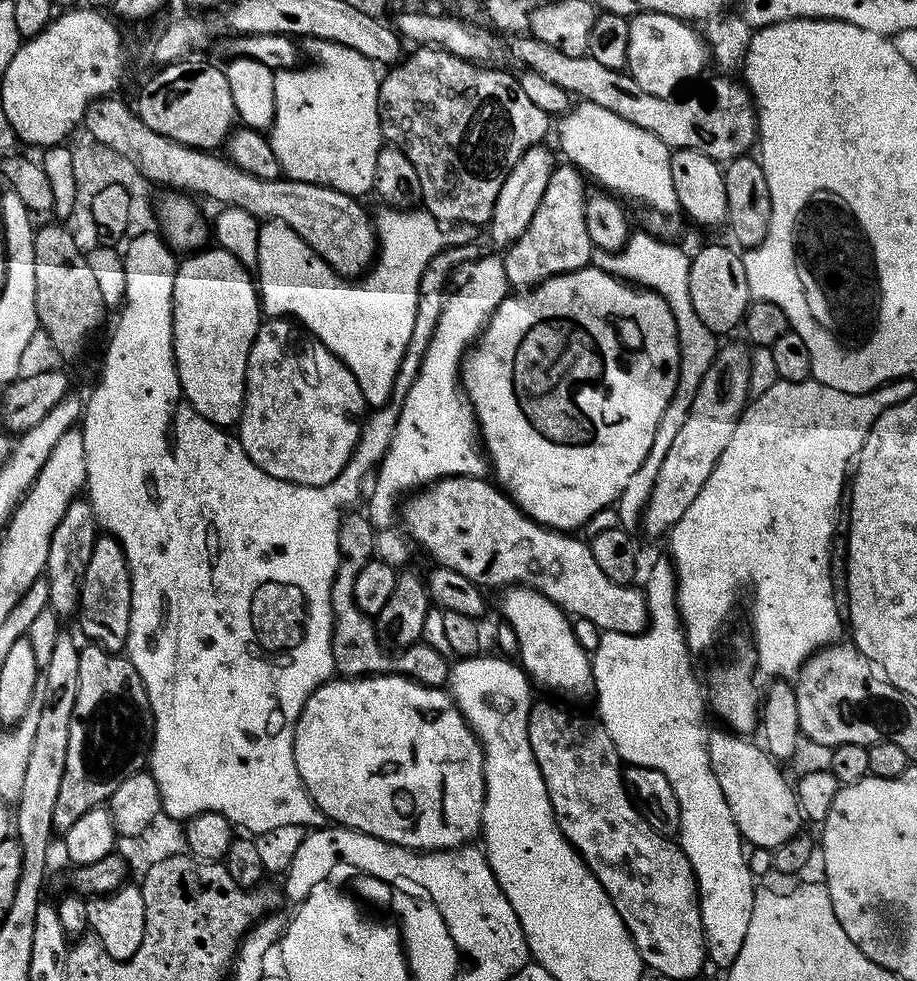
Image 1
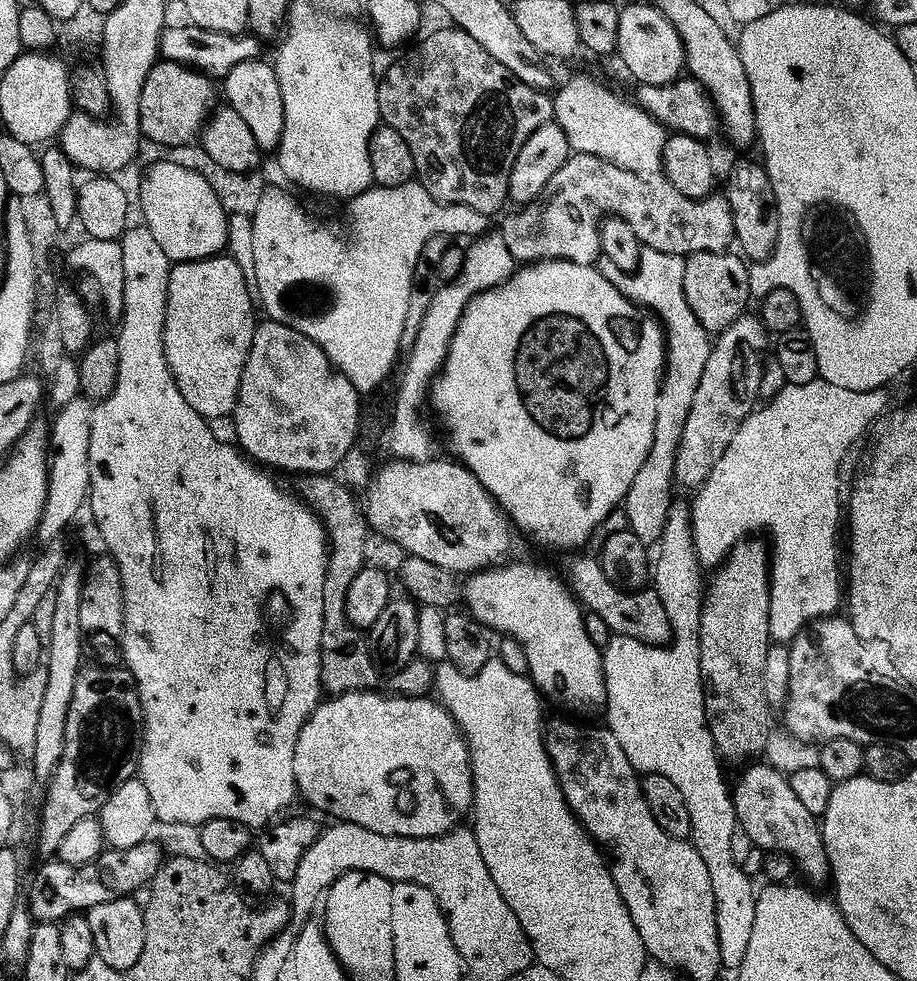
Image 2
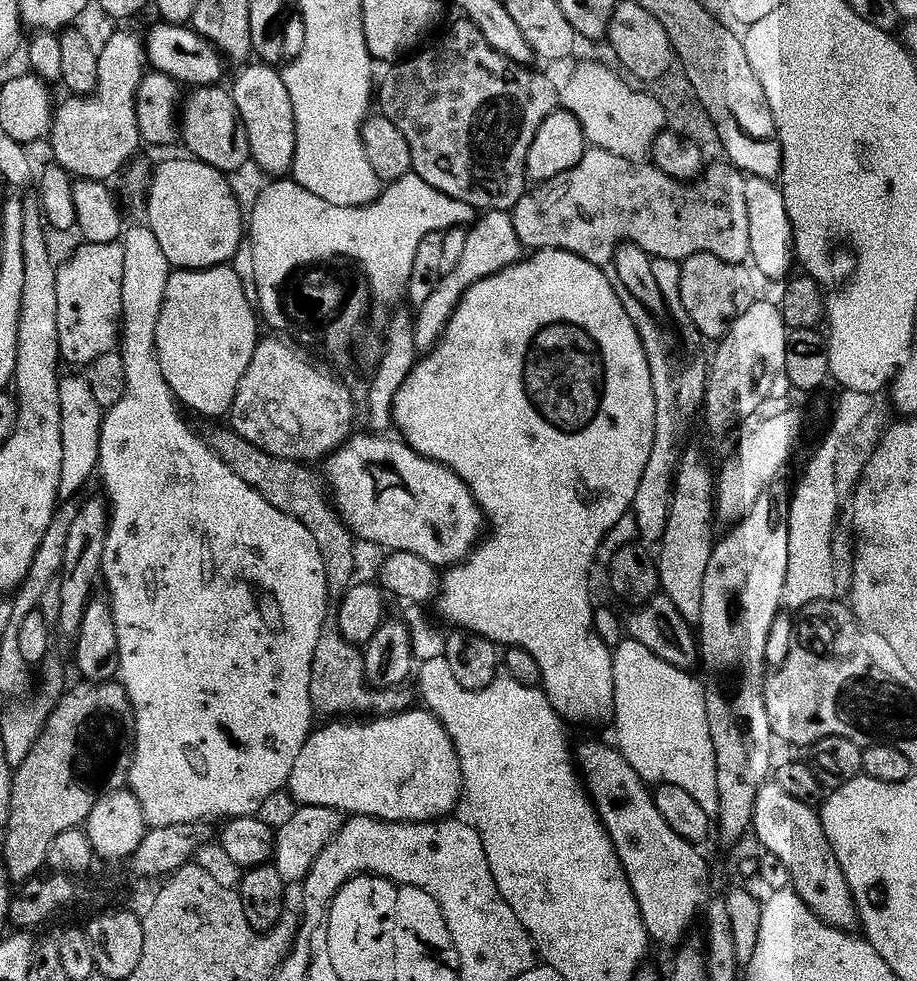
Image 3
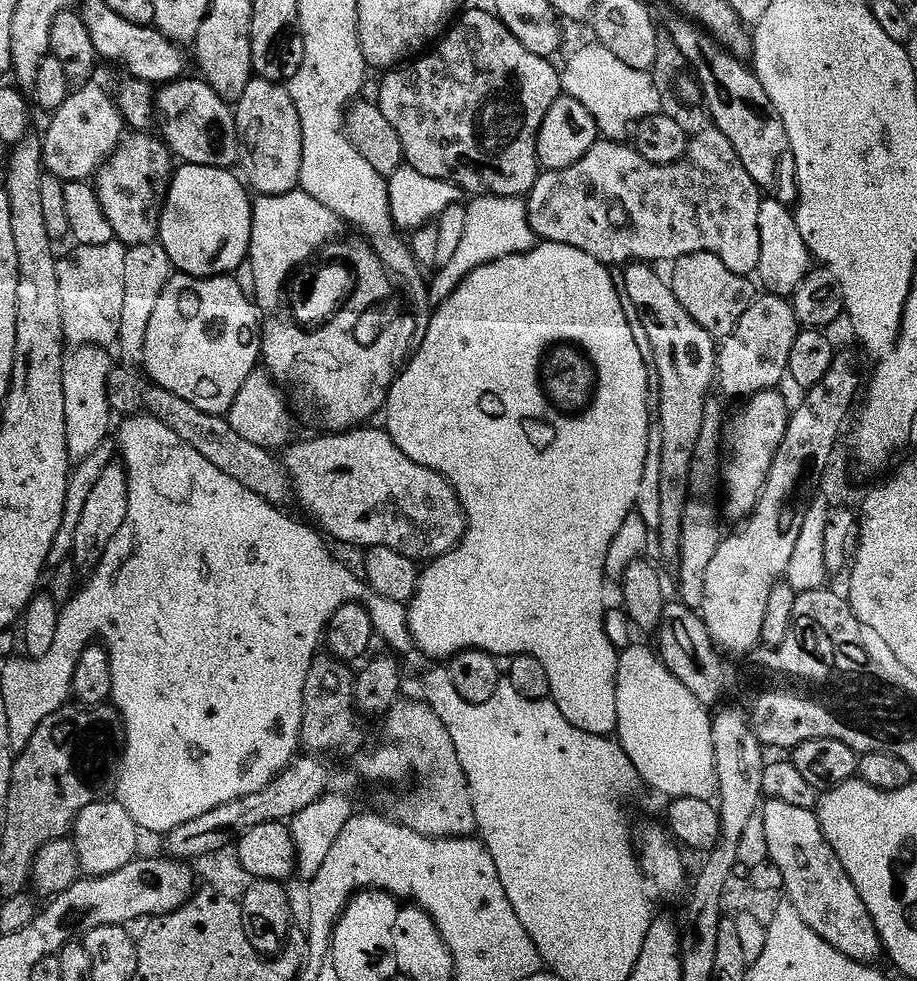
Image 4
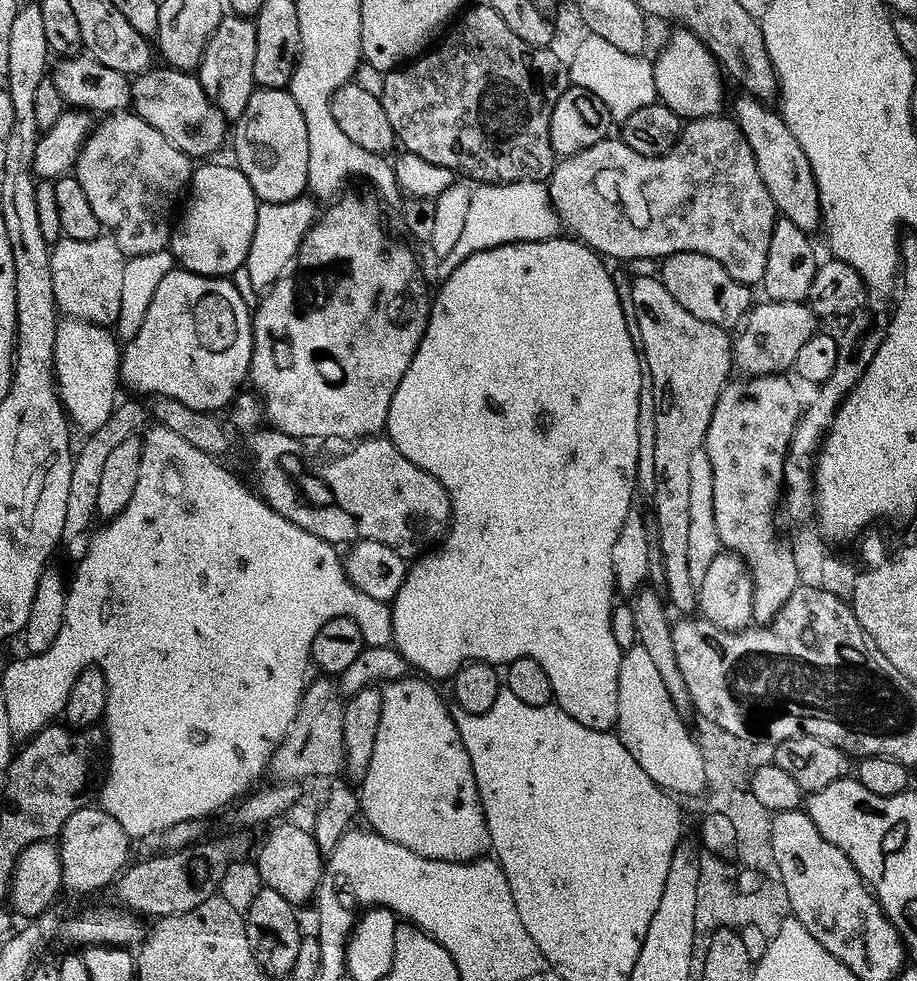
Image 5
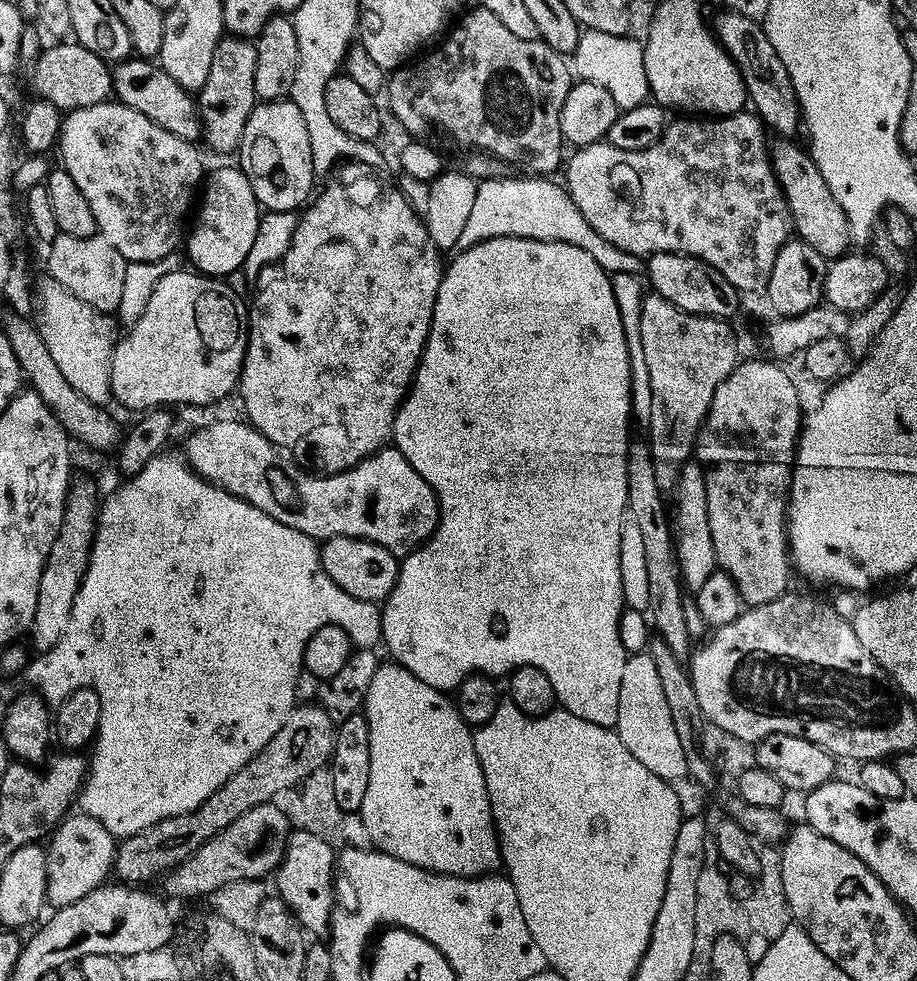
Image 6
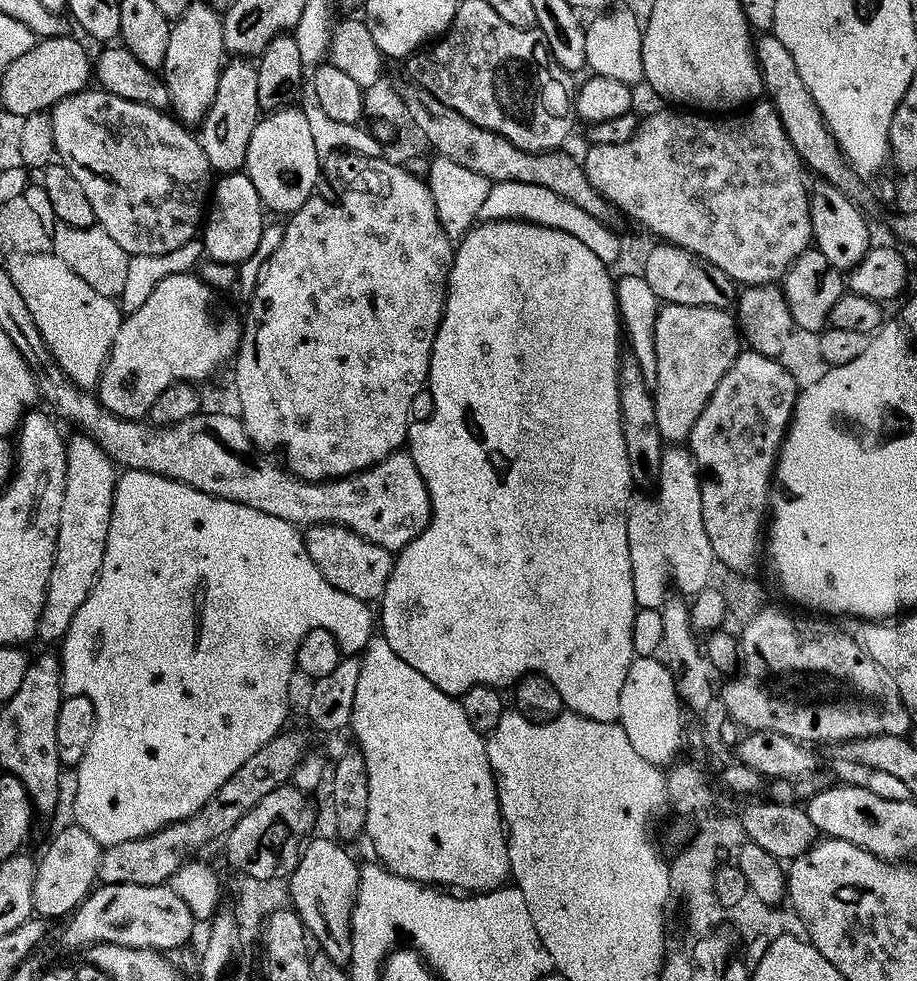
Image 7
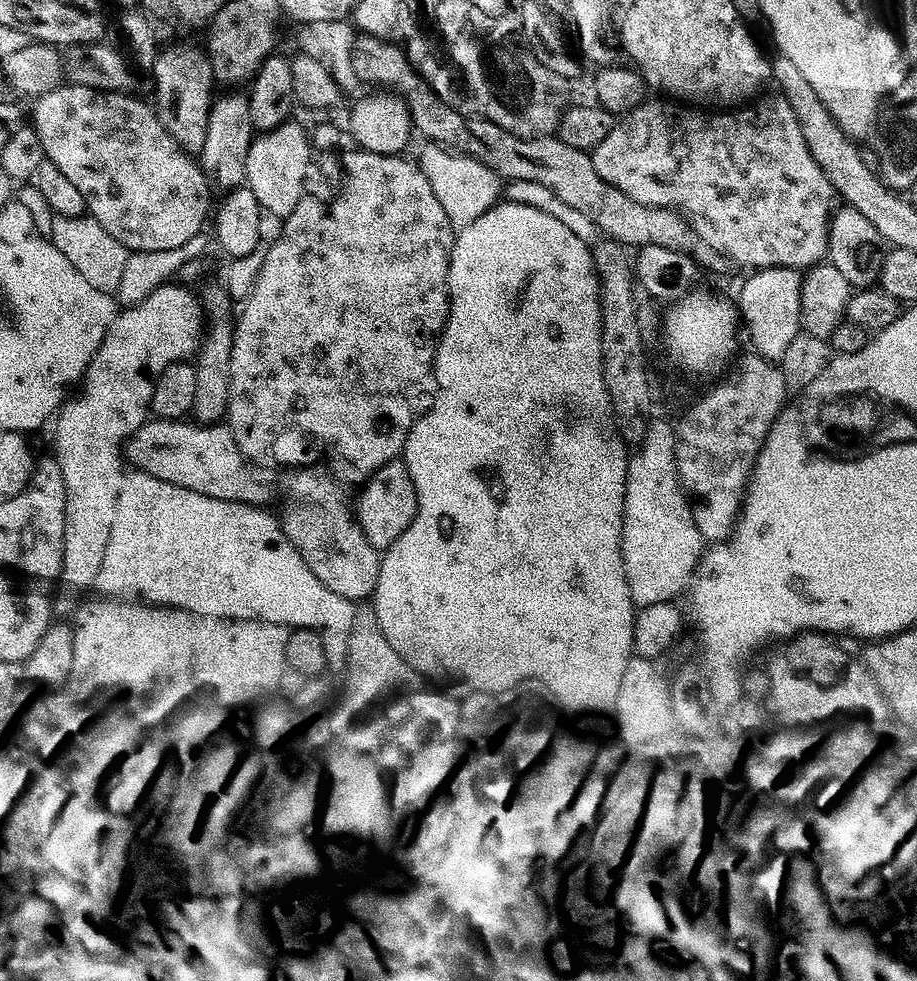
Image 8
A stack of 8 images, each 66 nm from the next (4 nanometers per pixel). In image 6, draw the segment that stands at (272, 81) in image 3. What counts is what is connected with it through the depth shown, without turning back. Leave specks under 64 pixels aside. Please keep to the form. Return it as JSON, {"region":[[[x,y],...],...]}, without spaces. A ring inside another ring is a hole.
{"region":[[[290,98],[257,103],[246,120],[246,130],[240,135],[239,156],[238,167],[249,179],[261,209],[296,212],[309,203],[312,183],[318,180],[318,174],[314,170],[310,133],[306,131],[302,110]]]}

